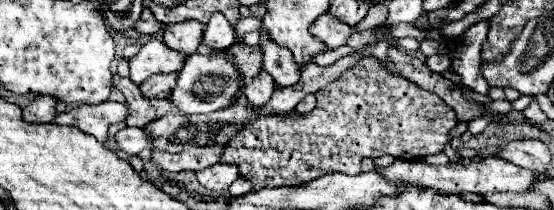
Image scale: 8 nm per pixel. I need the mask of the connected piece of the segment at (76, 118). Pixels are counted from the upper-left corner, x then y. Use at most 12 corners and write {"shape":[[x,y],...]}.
{"shape":[[126,104],[74,106],[56,124],[76,126],[102,144],[108,128],[126,122]]}

